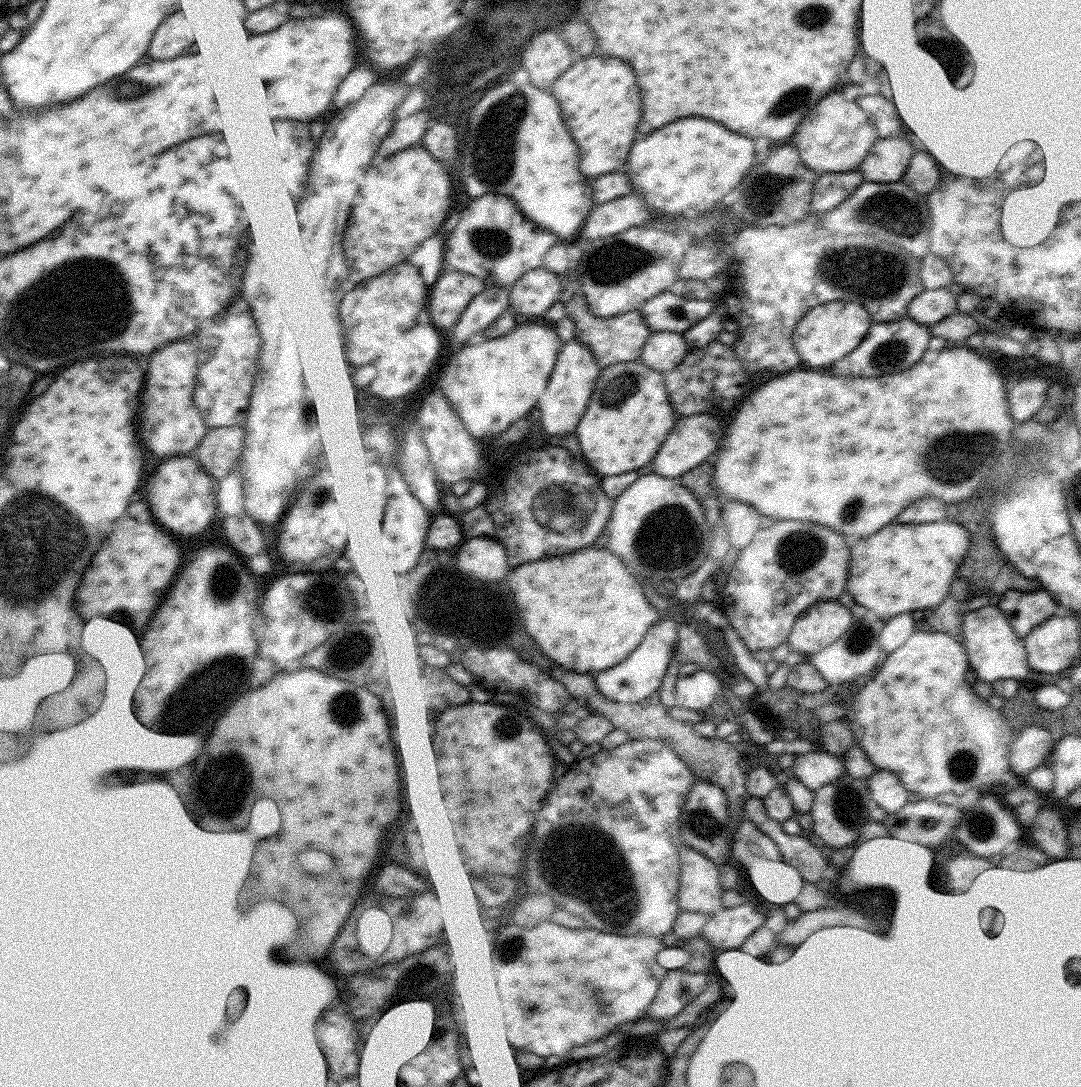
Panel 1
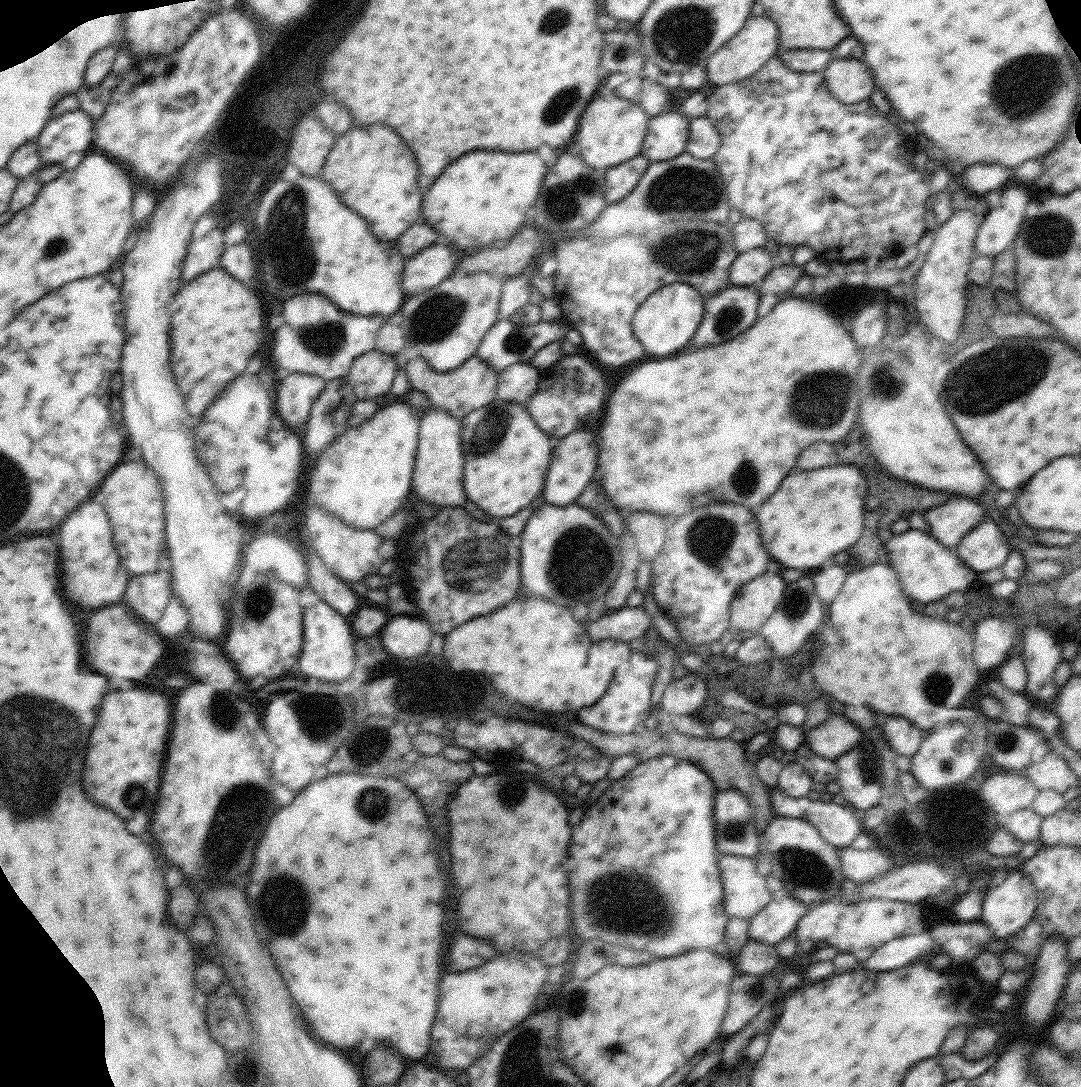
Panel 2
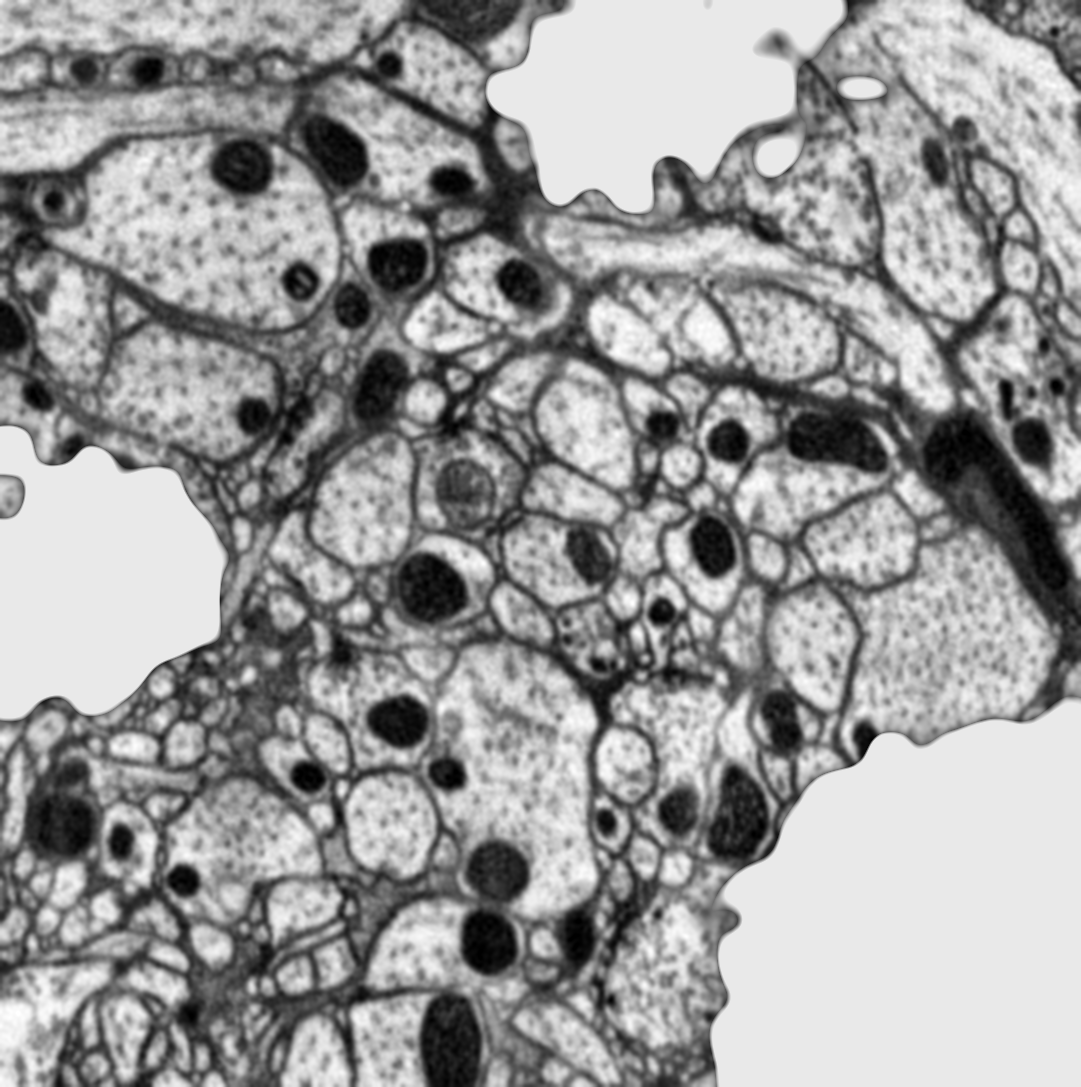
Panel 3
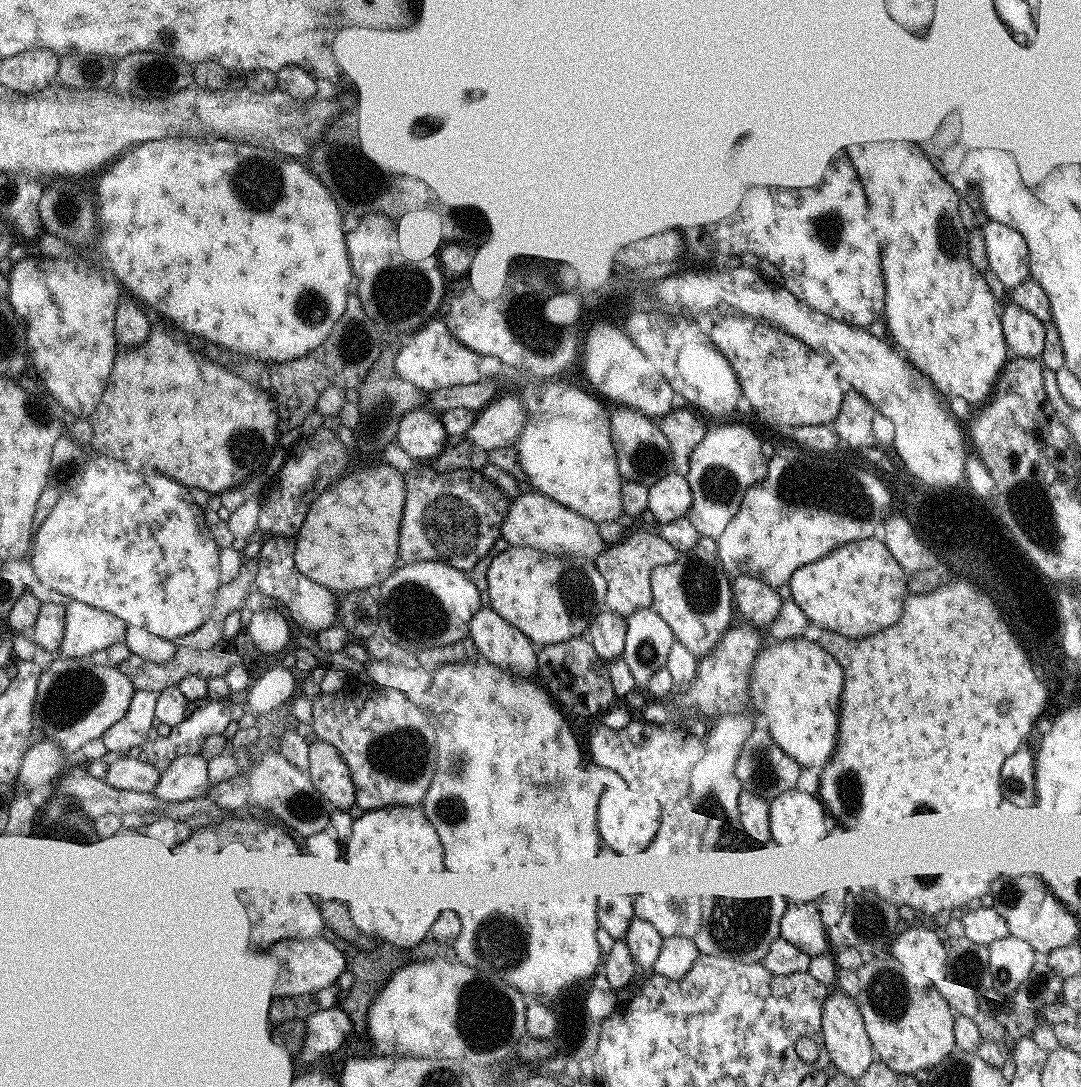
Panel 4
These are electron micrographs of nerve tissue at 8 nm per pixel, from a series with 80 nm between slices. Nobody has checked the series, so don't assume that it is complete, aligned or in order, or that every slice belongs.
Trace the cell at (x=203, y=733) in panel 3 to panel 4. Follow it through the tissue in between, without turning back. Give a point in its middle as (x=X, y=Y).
(x=187, y=780)

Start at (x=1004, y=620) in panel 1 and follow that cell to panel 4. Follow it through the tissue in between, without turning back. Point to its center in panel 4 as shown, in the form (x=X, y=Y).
(x=293, y=969)

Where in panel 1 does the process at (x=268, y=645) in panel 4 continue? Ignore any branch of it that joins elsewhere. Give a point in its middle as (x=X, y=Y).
(x=697, y=690)

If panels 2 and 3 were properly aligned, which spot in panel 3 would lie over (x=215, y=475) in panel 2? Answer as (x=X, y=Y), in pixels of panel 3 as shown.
(x=646, y=287)

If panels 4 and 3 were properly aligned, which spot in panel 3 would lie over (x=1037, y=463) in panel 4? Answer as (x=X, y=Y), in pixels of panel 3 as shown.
(x=1042, y=395)

